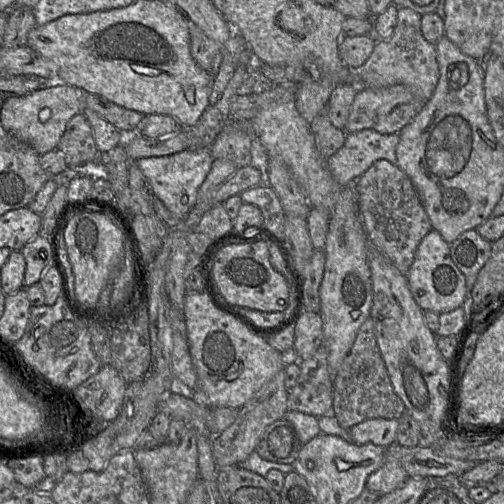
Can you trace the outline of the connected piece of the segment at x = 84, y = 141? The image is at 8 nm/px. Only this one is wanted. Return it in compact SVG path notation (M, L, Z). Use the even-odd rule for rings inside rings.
M84 113L73 116L67 123L56 150L63 154L67 167L100 161L100 151L95 144L91 125Z

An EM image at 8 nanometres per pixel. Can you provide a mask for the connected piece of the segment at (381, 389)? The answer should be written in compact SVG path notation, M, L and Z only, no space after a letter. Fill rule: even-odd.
M368 317L360 326L351 350L335 374L333 395L333 415L346 430L367 419L399 419L405 411L405 405L393 389L381 356L372 317Z

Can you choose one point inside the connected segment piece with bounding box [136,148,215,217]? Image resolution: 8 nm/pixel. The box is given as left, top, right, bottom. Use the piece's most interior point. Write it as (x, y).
(175, 179)

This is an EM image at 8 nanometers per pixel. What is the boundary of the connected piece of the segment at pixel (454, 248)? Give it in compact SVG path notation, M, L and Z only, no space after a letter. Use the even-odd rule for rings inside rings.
M476 229L463 232L450 244L450 257L466 279L467 297L490 255L491 242L484 239Z

